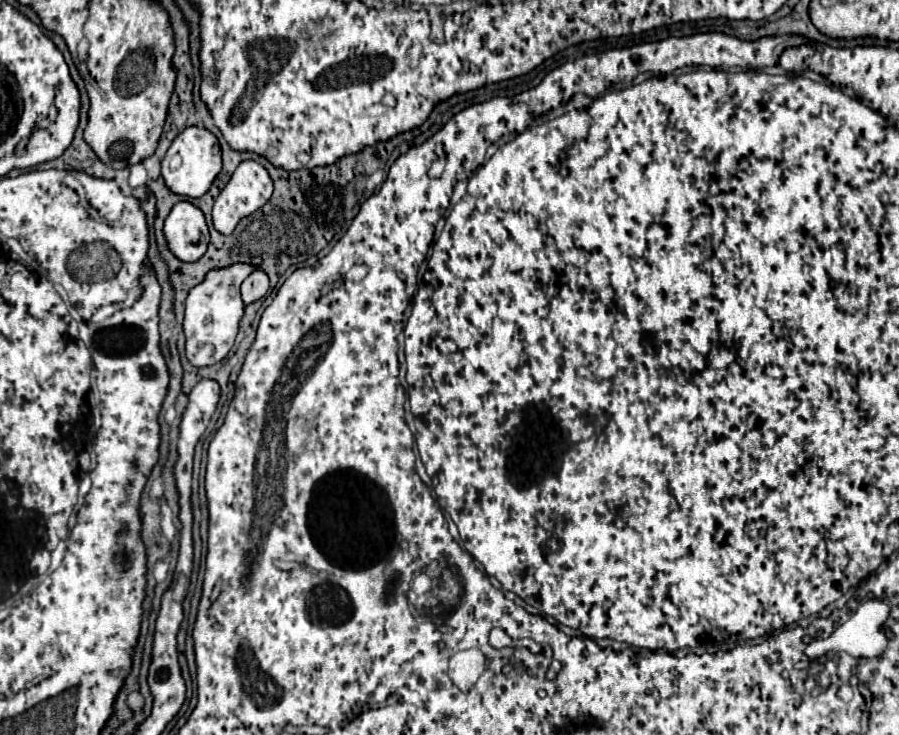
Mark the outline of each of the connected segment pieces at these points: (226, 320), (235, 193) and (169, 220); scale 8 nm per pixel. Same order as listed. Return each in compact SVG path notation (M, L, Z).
M230 265L226 269L214 269L206 275L206 279L196 285L188 299L186 299L186 315L184 315L184 335L186 335L186 357L194 367L208 367L222 361L228 351L232 349L238 333L238 323L244 313L244 305L240 303L240 285L242 285L242 301L252 303L262 299L270 287L268 277L264 275L262 281L256 277L244 281L252 271L254 265Z
M242 161L236 171L232 173L230 181L226 183L226 187L222 189L222 193L218 195L214 209L212 209L212 223L216 227L216 231L220 231L222 235L230 235L234 231L234 227L238 225L240 219L252 215L254 211L258 211L272 195L272 179L268 175L268 171L256 163L256 161Z
M180 201L164 221L164 237L174 257L186 263L198 261L210 241L204 213L190 201Z

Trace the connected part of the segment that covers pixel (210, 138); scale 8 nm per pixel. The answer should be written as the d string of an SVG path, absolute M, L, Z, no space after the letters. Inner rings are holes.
M188 127L184 129L170 145L170 149L166 151L164 159L162 159L162 179L166 183L166 187L176 193L176 195L184 195L184 197L202 197L212 181L216 179L216 175L220 173L222 169L222 158L221 158L221 149L218 144L218 139L206 131L206 129L200 129L200 127ZM174 155L180 155L184 157L182 159L182 165L178 169L170 169L170 159Z

